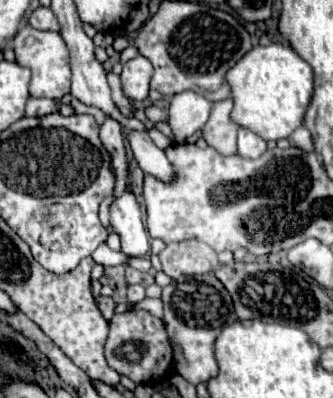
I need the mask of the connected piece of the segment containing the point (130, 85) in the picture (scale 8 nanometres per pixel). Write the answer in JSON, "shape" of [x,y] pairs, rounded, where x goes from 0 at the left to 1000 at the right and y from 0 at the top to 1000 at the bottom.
{"shape":[[[408,141],[372,161],[366,176],[366,226],[396,256],[426,256],[444,246],[456,161],[432,141]]]}

